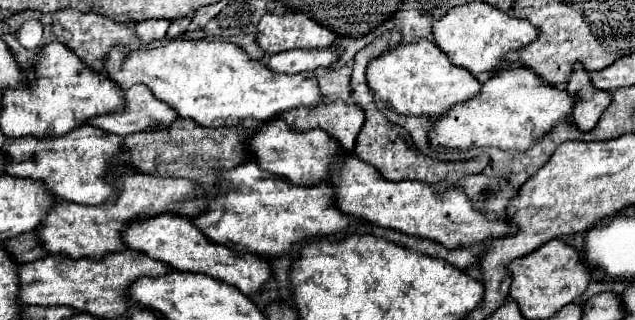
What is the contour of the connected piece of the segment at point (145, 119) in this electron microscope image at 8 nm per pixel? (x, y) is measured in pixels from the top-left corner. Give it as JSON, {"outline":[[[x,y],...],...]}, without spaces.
{"outline":[[[133,85],[125,93],[123,113],[109,113],[107,117],[95,117],[95,121],[87,121],[89,125],[103,129],[105,133],[129,135],[143,131],[153,125],[169,125],[177,119],[177,113],[163,101],[157,101],[153,93],[143,85]]]}

